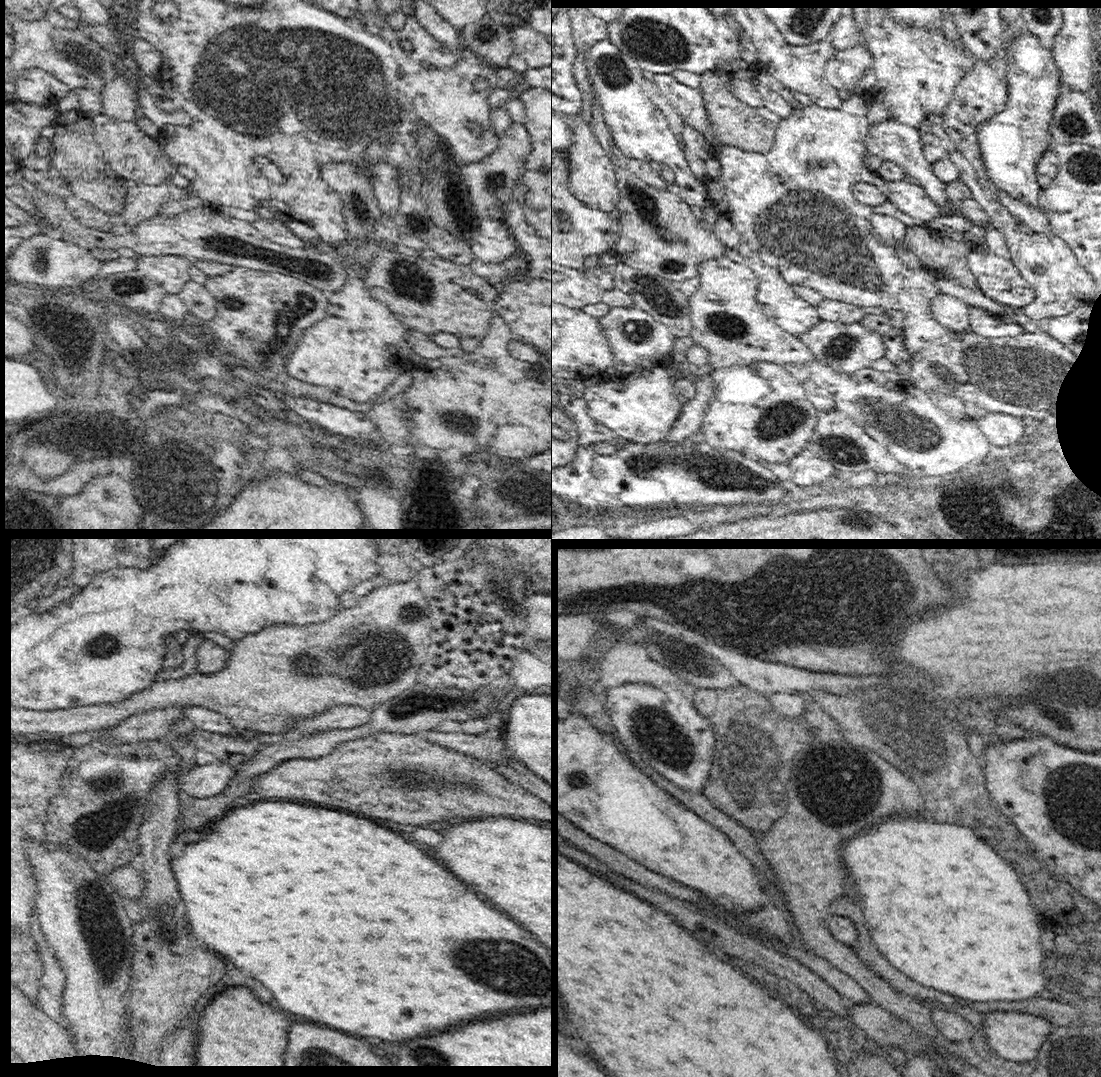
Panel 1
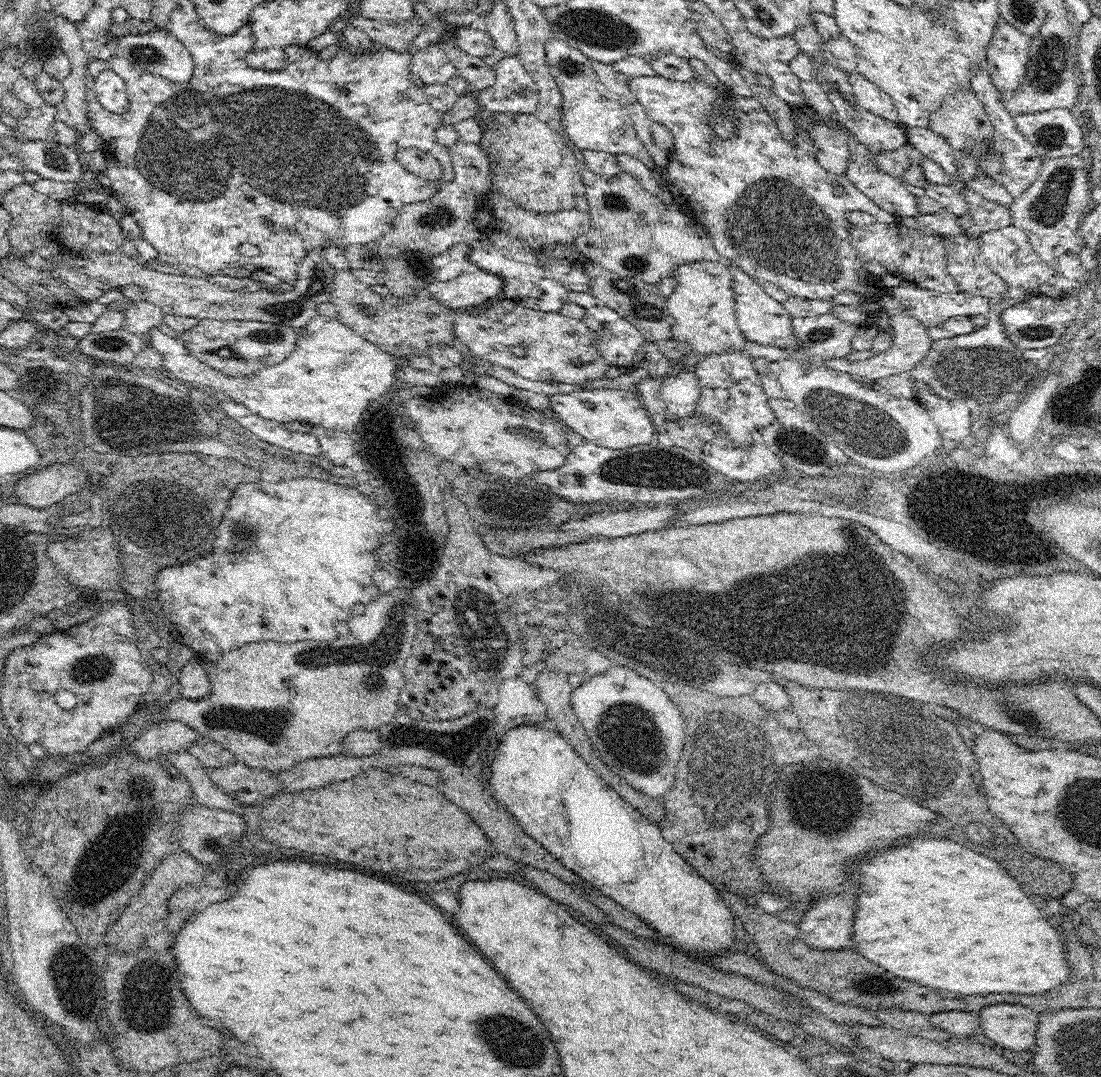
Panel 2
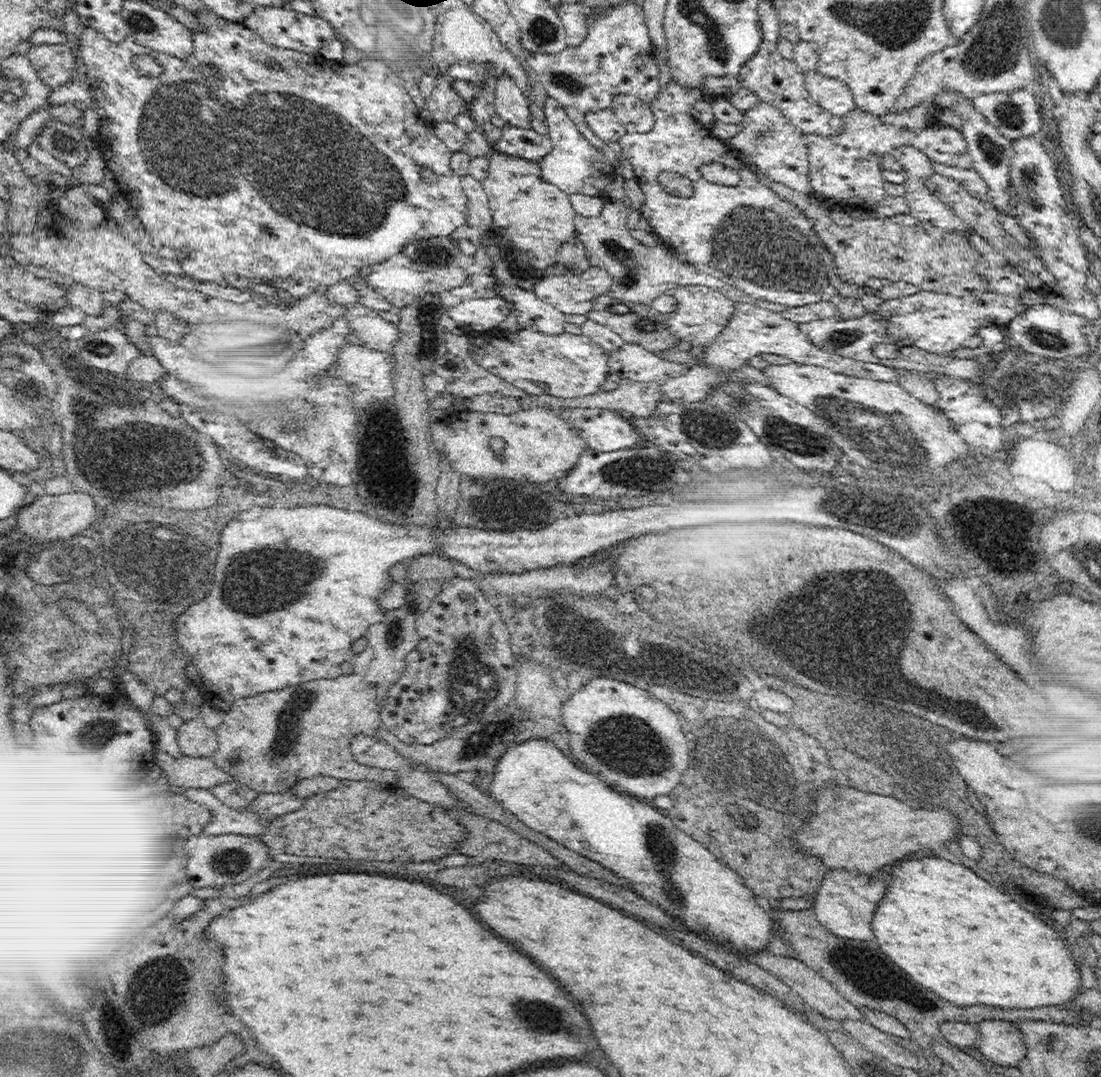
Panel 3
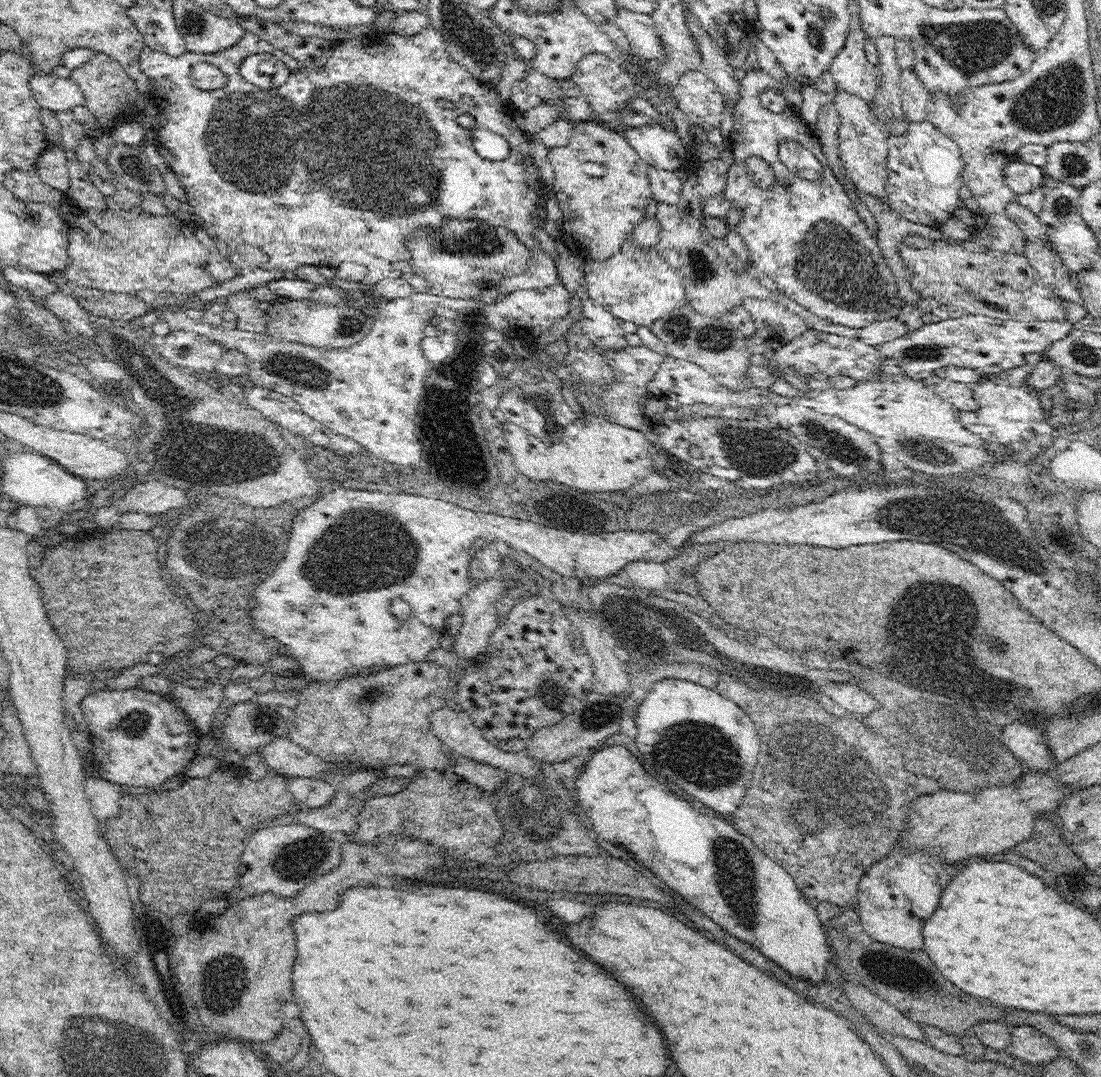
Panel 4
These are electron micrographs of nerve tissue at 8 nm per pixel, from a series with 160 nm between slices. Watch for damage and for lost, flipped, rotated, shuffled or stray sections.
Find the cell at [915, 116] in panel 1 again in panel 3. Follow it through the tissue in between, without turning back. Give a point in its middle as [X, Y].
[877, 36]

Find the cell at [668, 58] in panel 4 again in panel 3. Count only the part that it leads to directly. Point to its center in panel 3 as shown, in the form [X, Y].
[573, 17]

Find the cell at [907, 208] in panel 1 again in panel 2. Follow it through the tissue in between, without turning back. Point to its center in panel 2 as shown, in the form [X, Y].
[884, 188]

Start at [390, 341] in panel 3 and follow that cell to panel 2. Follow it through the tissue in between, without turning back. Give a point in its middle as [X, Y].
[394, 325]

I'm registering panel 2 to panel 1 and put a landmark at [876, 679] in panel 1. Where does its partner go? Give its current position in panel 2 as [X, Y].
[863, 692]

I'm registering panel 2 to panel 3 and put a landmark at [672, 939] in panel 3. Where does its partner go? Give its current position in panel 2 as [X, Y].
[641, 974]

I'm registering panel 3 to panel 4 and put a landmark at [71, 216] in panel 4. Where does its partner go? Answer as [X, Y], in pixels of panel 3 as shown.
[9, 203]

